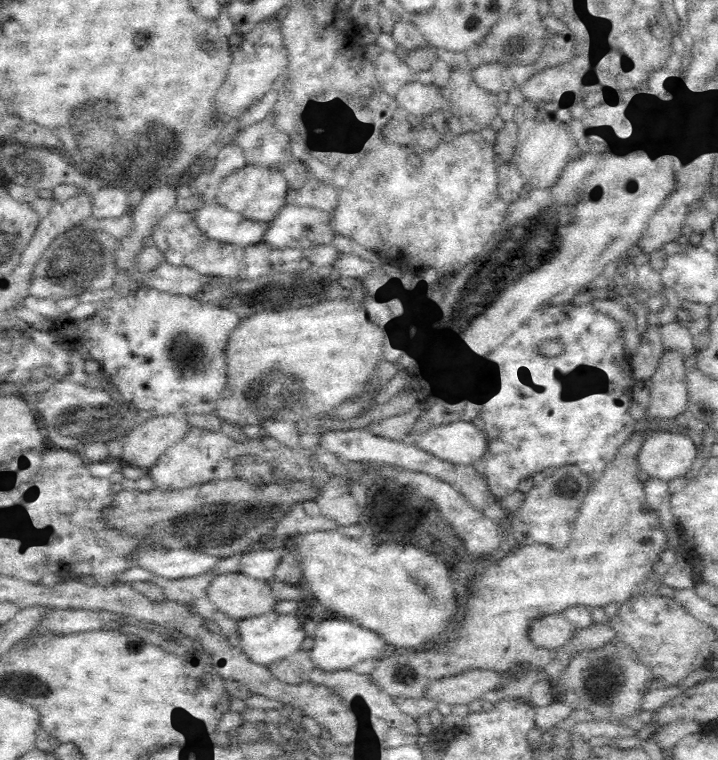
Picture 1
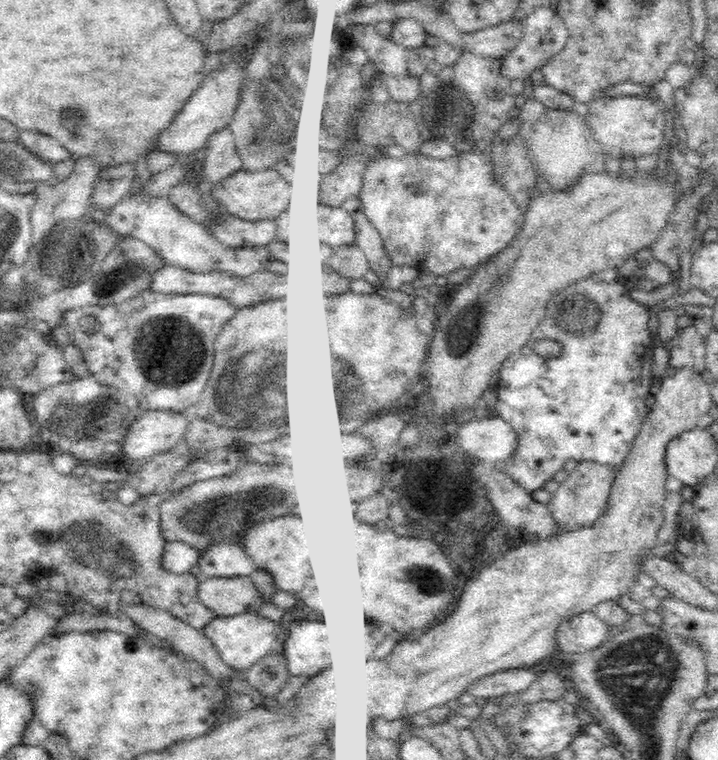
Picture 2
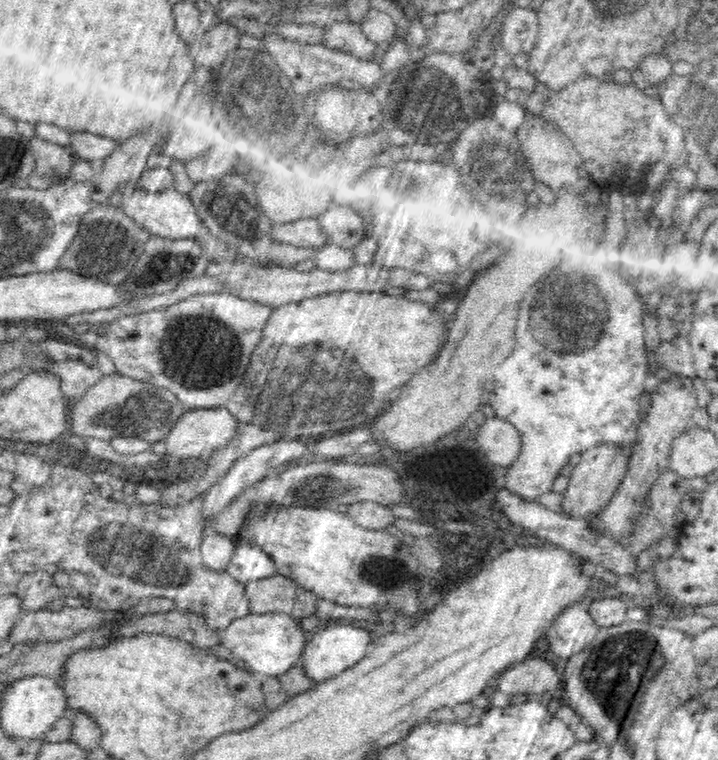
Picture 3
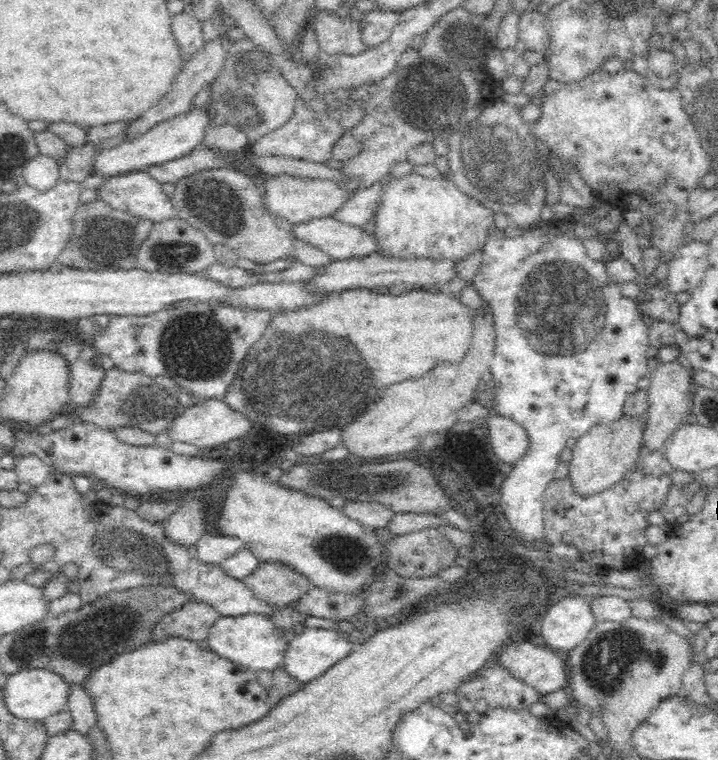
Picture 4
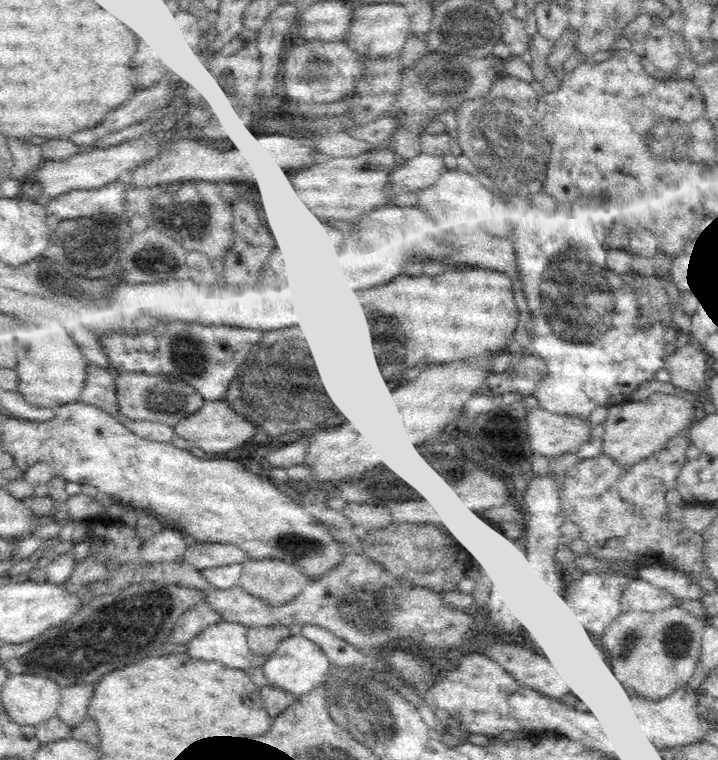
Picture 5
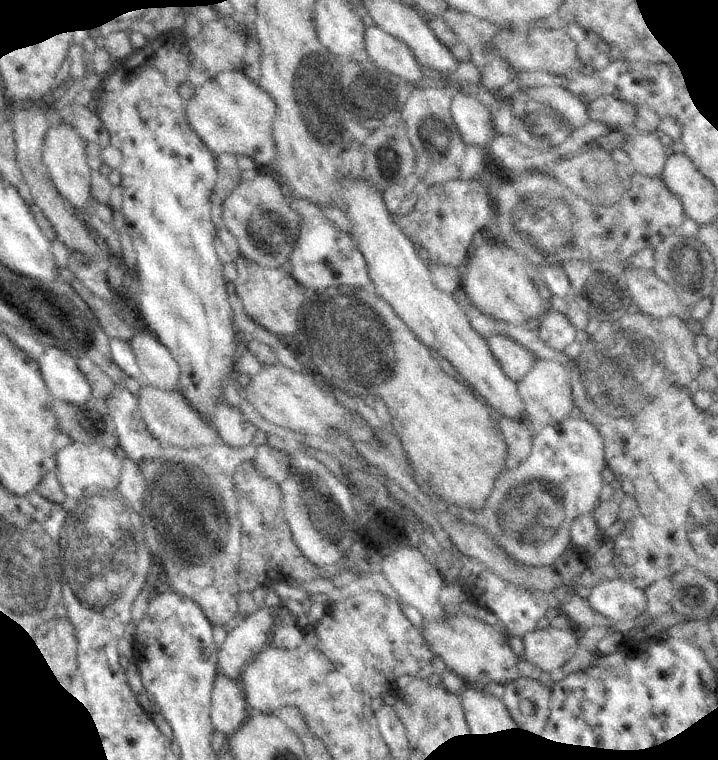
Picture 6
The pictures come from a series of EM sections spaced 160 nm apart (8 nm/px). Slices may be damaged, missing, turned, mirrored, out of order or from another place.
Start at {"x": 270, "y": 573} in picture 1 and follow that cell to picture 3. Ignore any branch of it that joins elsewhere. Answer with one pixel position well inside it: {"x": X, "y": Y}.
{"x": 250, "y": 565}

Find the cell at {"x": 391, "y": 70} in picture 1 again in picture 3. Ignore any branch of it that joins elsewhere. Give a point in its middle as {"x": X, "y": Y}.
{"x": 344, "y": 36}

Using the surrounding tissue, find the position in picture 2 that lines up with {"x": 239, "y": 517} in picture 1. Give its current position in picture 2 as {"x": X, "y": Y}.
{"x": 215, "y": 518}

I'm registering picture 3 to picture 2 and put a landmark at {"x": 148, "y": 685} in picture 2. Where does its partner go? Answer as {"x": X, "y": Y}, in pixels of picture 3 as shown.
{"x": 174, "y": 688}

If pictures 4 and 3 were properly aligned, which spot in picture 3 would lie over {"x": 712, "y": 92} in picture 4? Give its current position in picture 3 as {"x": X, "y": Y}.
{"x": 704, "y": 89}

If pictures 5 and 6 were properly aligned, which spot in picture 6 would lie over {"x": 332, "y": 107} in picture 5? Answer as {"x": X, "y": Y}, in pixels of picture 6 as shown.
{"x": 573, "y": 217}

